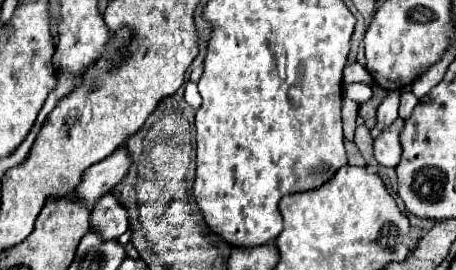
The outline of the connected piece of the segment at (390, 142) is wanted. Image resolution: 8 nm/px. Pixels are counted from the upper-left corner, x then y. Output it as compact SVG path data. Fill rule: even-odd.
M398 118L392 126L384 128L380 132L380 136L374 140L374 158L382 164L382 166L398 166L400 162L400 154L402 154L402 148L400 148L400 130L404 126L404 120Z

